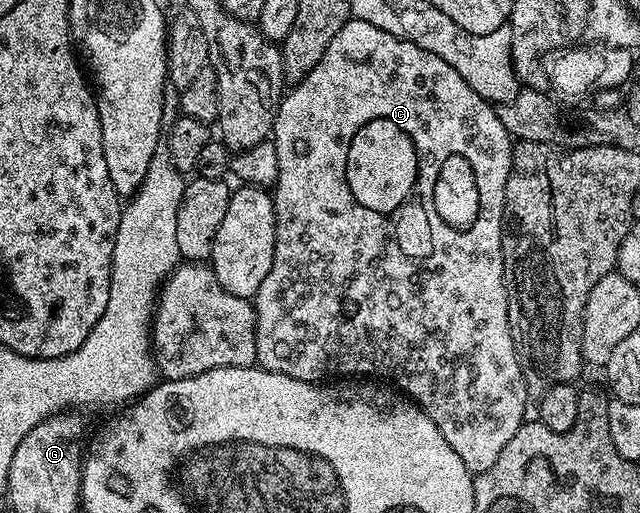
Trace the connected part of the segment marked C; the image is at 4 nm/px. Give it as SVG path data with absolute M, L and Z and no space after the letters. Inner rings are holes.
M351 17L349 22L332 36L332 44L324 48L320 64L304 76L304 80L293 83L285 91L278 104L278 115L274 121L272 141L276 157L280 159L280 176L272 187L274 211L276 212L276 252L274 263L264 276L264 284L255 292L252 299L256 312L256 354L257 365L263 370L271 370L296 380L321 383L339 376L373 376L393 384L410 401L415 402L423 412L444 432L444 440L452 444L456 456L464 460L464 468L477 476L488 472L504 444L516 436L526 414L528 395L522 379L522 369L512 344L512 332L508 324L508 296L504 280L504 256L502 255L502 235L506 212L506 185L510 175L510 165L514 159L512 139L504 128L497 109L485 102L473 88L452 68L444 64L440 56L420 48L403 38L376 28L364 20ZM461 160L466 162L472 175L472 192L477 193L477 209L472 211L470 222L454 222L442 216L438 210L438 180L444 176L446 162Z

